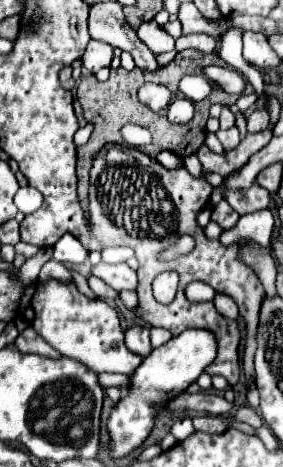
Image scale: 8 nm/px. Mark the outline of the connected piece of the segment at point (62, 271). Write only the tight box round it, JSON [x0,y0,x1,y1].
[39,260,73,282]

